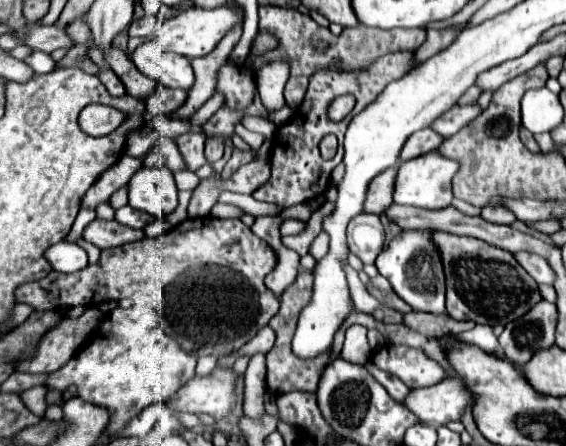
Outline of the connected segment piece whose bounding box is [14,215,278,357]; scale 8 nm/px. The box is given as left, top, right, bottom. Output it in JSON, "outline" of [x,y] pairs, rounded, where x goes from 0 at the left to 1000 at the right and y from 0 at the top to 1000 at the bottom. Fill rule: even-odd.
{"outline":[[[367,482],[329,491],[276,536],[254,531],[216,554],[184,558],[173,590],[138,612],[88,608],[71,630],[35,639],[25,666],[60,697],[113,697],[138,684],[166,688],[184,675],[237,670],[240,657],[258,648],[258,661],[272,666],[293,751],[307,756],[343,800],[392,800],[438,769],[488,706],[491,666],[466,639],[466,621],[484,594],[481,554],[456,536],[424,491],[378,491]]]}

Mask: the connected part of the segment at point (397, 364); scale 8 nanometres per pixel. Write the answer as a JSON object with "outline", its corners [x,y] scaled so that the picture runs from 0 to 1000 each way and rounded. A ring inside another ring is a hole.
{"outline":[[[678,774],[657,796],[657,805],[671,827],[707,845],[724,872],[760,868],[784,850],[784,827],[746,783],[728,783],[717,774]]]}

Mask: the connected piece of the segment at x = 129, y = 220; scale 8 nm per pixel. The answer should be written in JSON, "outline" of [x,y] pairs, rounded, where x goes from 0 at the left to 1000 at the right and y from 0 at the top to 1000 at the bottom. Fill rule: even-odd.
{"outline":[[[223,460],[223,464],[205,469],[205,496],[223,504],[223,509],[233,509],[233,513],[254,513],[258,500],[272,496],[272,487],[265,487],[265,482],[251,478],[251,473],[240,473],[230,460]]]}

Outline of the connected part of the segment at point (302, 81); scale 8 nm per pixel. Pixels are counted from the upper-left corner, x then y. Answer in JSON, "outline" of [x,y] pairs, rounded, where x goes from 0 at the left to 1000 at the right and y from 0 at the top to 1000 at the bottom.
{"outline":[[[459,11],[456,16],[456,34],[459,34],[459,65],[463,70],[477,70],[491,83],[491,110],[463,123],[463,128],[438,128],[435,141],[456,159],[466,141],[484,137],[484,132],[509,132],[516,146],[512,159],[512,177],[505,186],[502,200],[502,222],[509,226],[509,235],[516,244],[527,244],[537,213],[541,213],[541,195],[544,195],[544,177],[555,159],[572,155],[572,150],[587,150],[587,155],[601,155],[601,159],[618,159],[618,155],[633,155],[633,150],[647,150],[647,141],[657,141],[664,128],[693,119],[693,114],[735,114],[749,87],[753,87],[753,70],[749,65],[657,65],[657,61],[611,61],[604,70],[604,78],[587,78],[583,65],[565,61],[548,34],[530,29],[527,20],[505,20],[505,16],[484,16],[484,11]]]}

